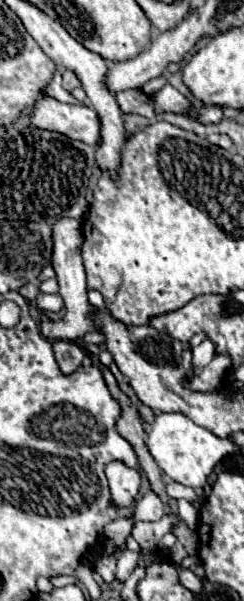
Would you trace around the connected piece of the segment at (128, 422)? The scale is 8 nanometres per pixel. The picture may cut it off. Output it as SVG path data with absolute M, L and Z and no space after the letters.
M103 368L103 376L105 376L105 382L113 394L113 398L121 404L121 418L117 422L117 432L135 448L137 452L137 458L141 462L141 468L143 470L149 470L149 468L155 468L155 462L153 458L149 456L147 452L147 446L145 446L145 430L143 430L143 422L141 422L141 416L137 412L137 406L129 400L129 396L117 386L117 380L115 376L111 374L109 368Z

